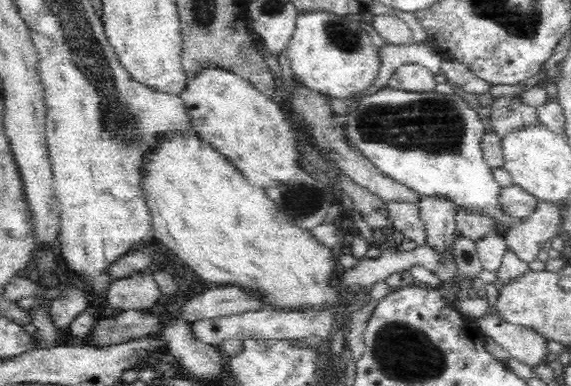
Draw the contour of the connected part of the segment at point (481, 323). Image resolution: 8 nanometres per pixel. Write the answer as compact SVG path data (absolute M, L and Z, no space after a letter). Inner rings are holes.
M497 312L475 319L475 322L486 337L493 338L511 355L511 359L534 367L541 364L549 354L546 338L527 326L503 320Z

